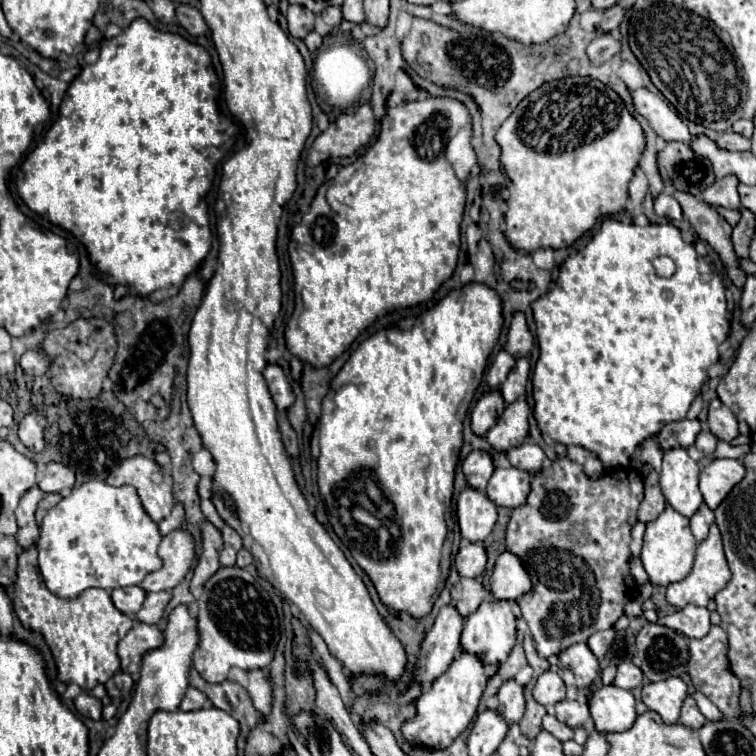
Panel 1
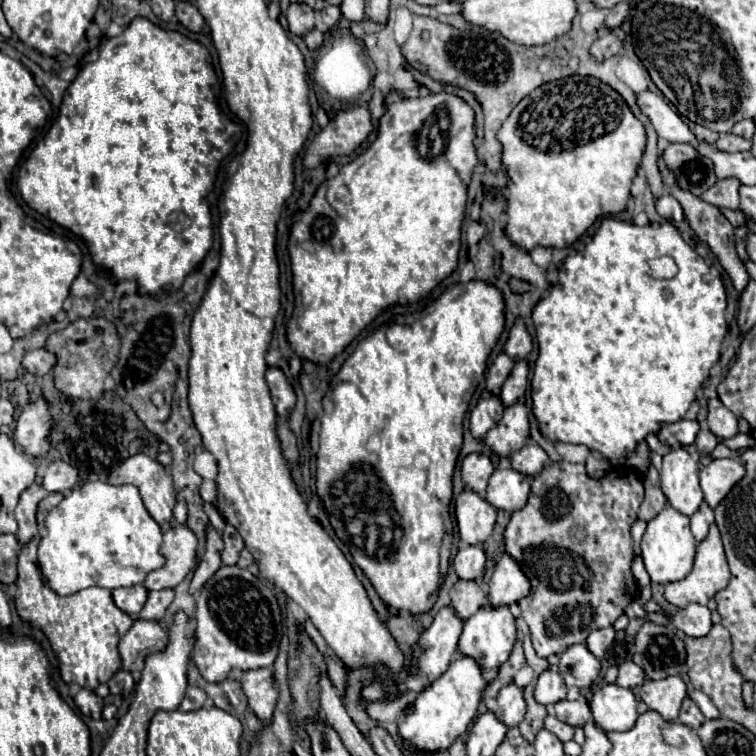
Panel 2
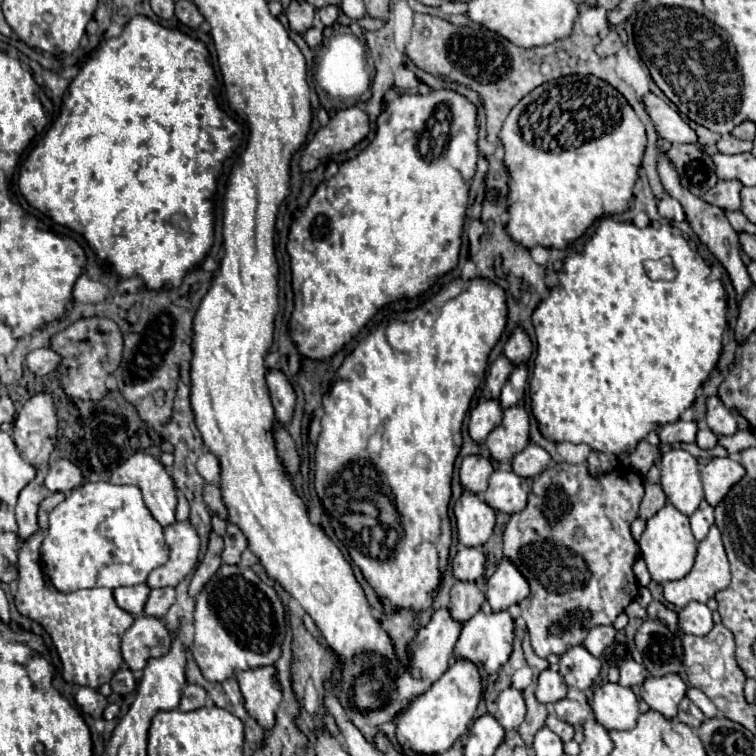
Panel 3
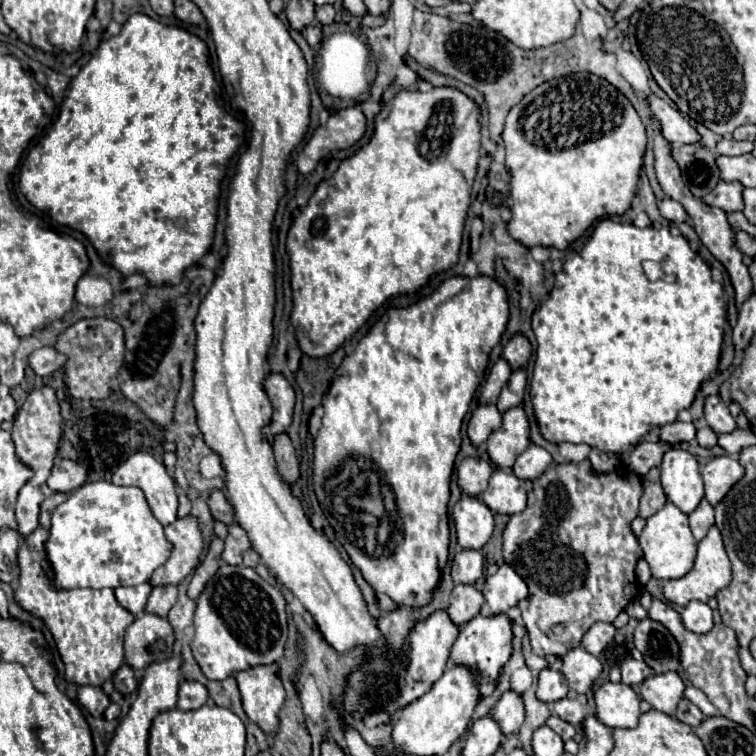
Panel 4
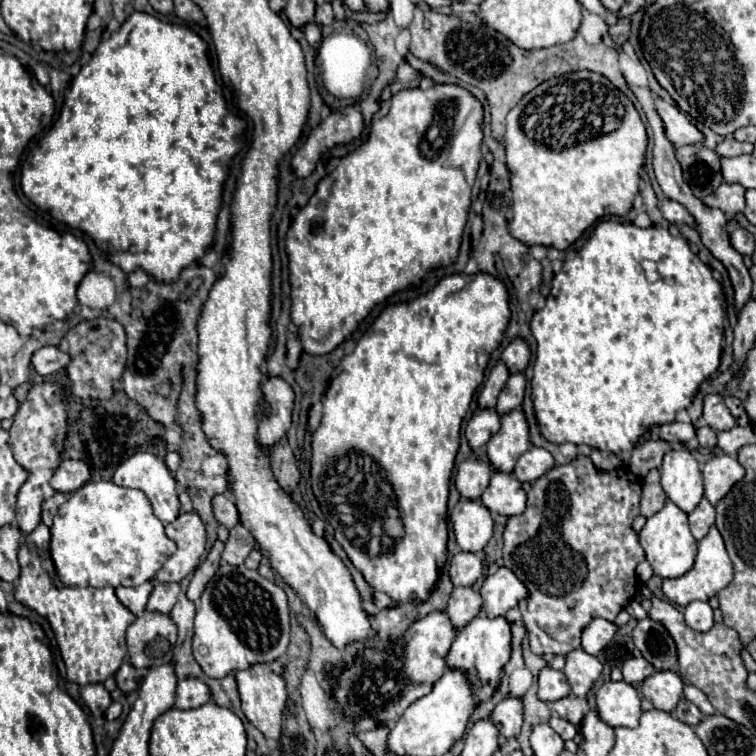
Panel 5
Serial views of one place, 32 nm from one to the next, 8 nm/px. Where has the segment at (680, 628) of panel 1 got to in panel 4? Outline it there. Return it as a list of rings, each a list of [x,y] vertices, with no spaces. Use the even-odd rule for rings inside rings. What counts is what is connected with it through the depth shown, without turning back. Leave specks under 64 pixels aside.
[[[698,600],[690,602],[682,610],[682,620],[684,620],[684,626],[696,634],[704,634],[714,626],[712,624],[712,608]]]

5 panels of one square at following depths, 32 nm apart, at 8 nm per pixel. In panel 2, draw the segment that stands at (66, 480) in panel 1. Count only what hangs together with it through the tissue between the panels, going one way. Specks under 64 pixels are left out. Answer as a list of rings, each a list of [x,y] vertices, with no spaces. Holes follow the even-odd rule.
[[[64,460],[50,462],[50,466],[46,468],[44,478],[42,478],[42,486],[48,492],[68,492],[76,484],[78,484],[78,470]]]

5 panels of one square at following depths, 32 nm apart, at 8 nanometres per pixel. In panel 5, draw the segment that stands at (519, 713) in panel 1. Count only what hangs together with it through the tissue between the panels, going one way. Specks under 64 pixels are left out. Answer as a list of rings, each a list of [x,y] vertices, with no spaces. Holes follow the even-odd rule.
[[[506,696],[490,716],[492,724],[498,728],[502,738],[516,738],[522,726],[522,702],[518,698]]]

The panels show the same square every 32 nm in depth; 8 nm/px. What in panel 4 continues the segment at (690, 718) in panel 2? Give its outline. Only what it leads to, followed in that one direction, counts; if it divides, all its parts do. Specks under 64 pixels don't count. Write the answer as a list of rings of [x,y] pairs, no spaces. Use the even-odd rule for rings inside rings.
[[[686,698],[680,700],[678,710],[676,710],[674,716],[676,716],[680,722],[692,726],[692,728],[696,728],[696,726],[704,720],[704,714],[702,714],[702,712],[700,712],[700,710],[690,702],[690,700],[686,700]]]

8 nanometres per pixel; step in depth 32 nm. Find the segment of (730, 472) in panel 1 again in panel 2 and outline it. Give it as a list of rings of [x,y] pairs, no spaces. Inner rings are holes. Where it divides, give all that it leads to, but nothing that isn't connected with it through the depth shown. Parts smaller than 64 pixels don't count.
[[[718,458],[704,466],[704,470],[700,472],[700,486],[708,506],[716,508],[730,492],[730,488],[744,478],[744,474],[746,470],[736,458]]]

